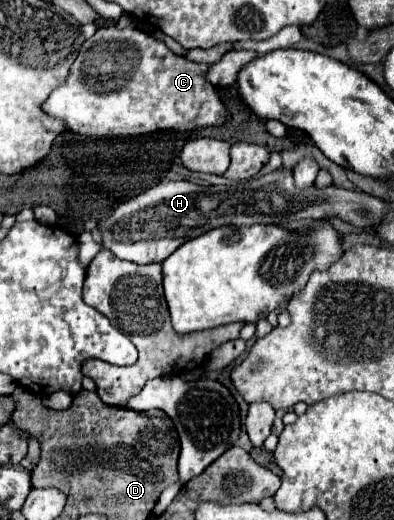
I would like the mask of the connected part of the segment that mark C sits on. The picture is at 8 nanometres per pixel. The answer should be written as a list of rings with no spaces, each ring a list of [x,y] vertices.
[[[104,26],[84,42],[66,84],[56,88],[42,108],[54,118],[62,118],[68,130],[86,136],[140,136],[156,130],[194,132],[206,126],[222,126],[226,122],[226,106],[218,90],[204,80],[204,72],[208,72],[208,64],[176,56],[162,40],[142,30]]]

